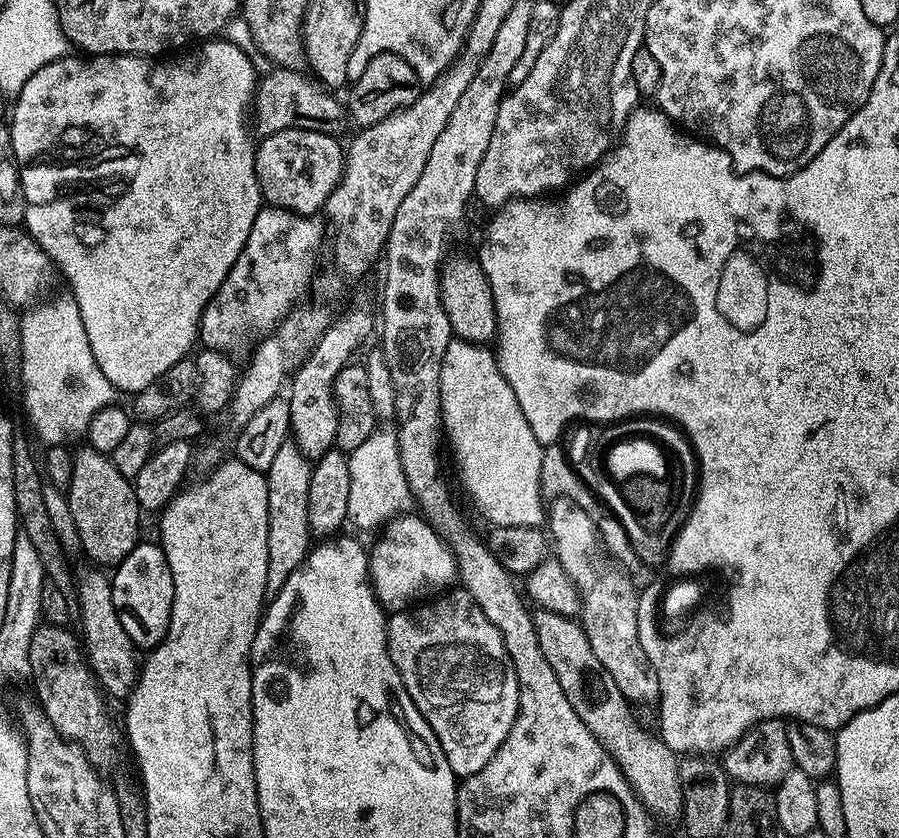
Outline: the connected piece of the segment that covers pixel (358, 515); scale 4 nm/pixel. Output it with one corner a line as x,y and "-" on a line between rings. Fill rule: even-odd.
377,430
358,446
358,450
347,453
350,466
350,502
348,520
360,528
376,528
398,516
410,504
406,474
402,474
400,451
396,449
396,438
391,431

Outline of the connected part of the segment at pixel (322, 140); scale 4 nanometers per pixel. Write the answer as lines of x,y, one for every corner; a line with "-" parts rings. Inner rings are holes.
308,129
279,130
263,137
255,145
256,149
256,177
260,183
260,194
265,205
273,208
285,208
288,212
301,214
316,214
321,211
330,198
334,186
338,186
340,176
344,172
345,149
340,148
335,135
326,132
315,132

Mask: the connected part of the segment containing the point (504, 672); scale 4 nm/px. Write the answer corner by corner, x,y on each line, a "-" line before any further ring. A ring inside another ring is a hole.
448,590
427,602
417,603
411,608
405,608
402,612
394,612
388,616
388,653
394,666
398,666
398,674
402,674
406,694
410,694
414,706
418,706
418,710
422,714
422,718
426,718
430,730
434,730
434,734
442,746
442,754
446,754
446,762
450,762
452,773
458,778
478,774
478,770
482,770
482,766
486,766
486,762
490,762
490,758
494,758
494,750
498,750
498,746
502,746
506,734
510,734
510,726
514,726
514,718
518,714
518,698
520,697
518,674
514,674
514,662
510,662
510,654
506,654
502,634
498,634
494,622
490,622
490,618
486,618
486,614
482,614
482,606
478,606
478,602
474,602
474,598
470,598
468,592

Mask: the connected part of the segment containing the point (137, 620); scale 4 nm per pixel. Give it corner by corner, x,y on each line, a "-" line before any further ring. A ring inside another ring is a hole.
141,542
134,550
130,550
130,554
126,554
122,563
115,565
113,572
116,573
111,573
110,583
118,622
122,622
126,634
130,634
137,649
151,650
158,647
168,633
174,602
174,578
170,574
164,549
156,542

